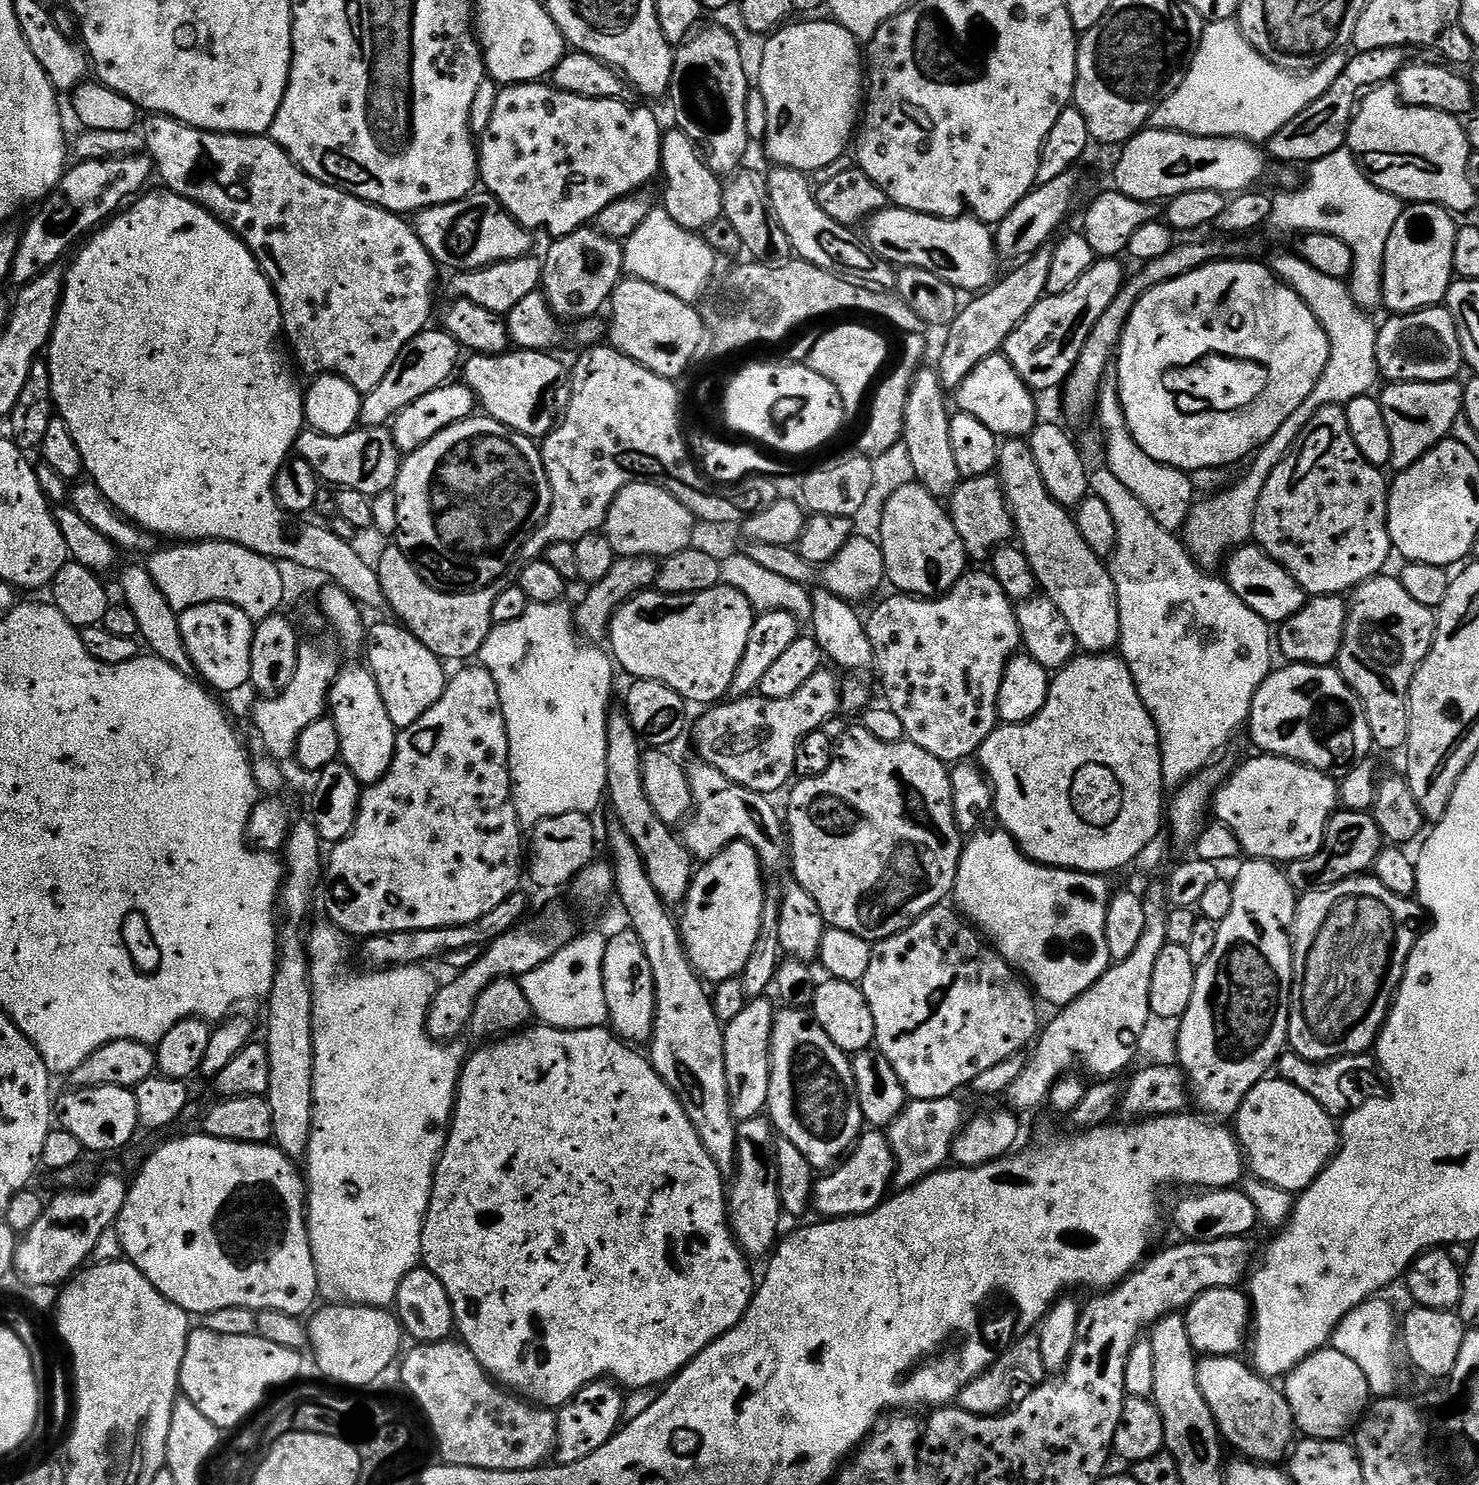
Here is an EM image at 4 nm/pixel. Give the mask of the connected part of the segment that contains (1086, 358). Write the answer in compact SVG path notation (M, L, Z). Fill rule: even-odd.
M1200 238L1189 239L1192 240L1189 244L1177 242L1170 250L1170 254L1162 254L1162 258L1147 261L1141 267L1144 269L1133 280L1131 277L1125 283L1120 293L1114 298L1114 302L1110 302L1110 306L1106 306L1106 314L1102 314L1102 318L1098 318L1094 330L1090 332L1090 338L1086 340L1086 346L1082 348L1082 354L1074 366L1074 370L1068 375L1066 383L1062 385L1064 408L1074 419L1080 419L1088 408L1095 409L1097 407L1100 390L1106 384L1104 375L1108 372L1108 363L1111 365L1117 355L1120 335L1124 333L1124 323L1128 321L1134 306L1140 301L1141 294L1149 292L1162 282L1170 282L1182 274L1190 274L1204 264L1223 260L1225 257L1236 258L1241 255L1240 248L1236 244L1224 245L1220 240L1212 240L1207 244L1204 240L1196 239Z

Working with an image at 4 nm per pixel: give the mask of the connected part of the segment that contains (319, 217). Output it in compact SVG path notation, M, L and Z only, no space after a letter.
M149 115L142 124L142 135L146 145L147 155L152 157L155 167L158 169L158 176L164 179L163 187L169 192L178 194L187 200L193 200L200 204L206 211L216 215L224 225L243 240L244 244L254 254L254 258L260 264L260 269L266 274L266 278L272 283L276 297L280 300L280 309L284 314L284 335L287 347L294 357L295 363L301 369L309 372L309 377L315 378L325 374L340 376L350 386L354 386L362 394L374 390L386 374L390 374L390 366L402 354L402 350L415 338L419 332L429 327L428 319L432 316L432 295L436 292L436 271L438 265L432 256L422 246L415 227L408 224L403 215L395 212L387 212L377 204L367 204L341 188L335 188L324 184L321 180L315 180L308 172L304 172L295 162L288 157L288 152L282 150L272 140L271 135L242 136L239 134L225 134L223 132L201 132L199 128L183 124L172 116Z

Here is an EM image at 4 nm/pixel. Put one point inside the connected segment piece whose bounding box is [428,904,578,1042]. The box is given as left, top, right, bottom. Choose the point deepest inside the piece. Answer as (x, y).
(522, 949)

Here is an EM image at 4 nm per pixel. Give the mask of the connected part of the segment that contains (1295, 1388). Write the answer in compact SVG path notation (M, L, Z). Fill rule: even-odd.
M1325 1346L1322 1348L1316 1349L1315 1352L1309 1353L1304 1360L1300 1363L1296 1364L1295 1367L1292 1368L1290 1372L1286 1376L1283 1377L1282 1380L1282 1391L1286 1399L1288 1399L1288 1405L1290 1406L1290 1410L1292 1411L1292 1419L1294 1421L1295 1427L1297 1429L1300 1428L1304 1431L1303 1435L1305 1437L1314 1439L1314 1440L1339 1440L1345 1434L1344 1431L1351 1429L1353 1425L1357 1423L1363 1417L1366 1409L1370 1404L1370 1393L1368 1391L1368 1383L1366 1382L1366 1374L1362 1374L1362 1370L1358 1370L1357 1364L1354 1362L1350 1362L1350 1358L1346 1358L1346 1354L1338 1354L1338 1350L1331 1346Z

